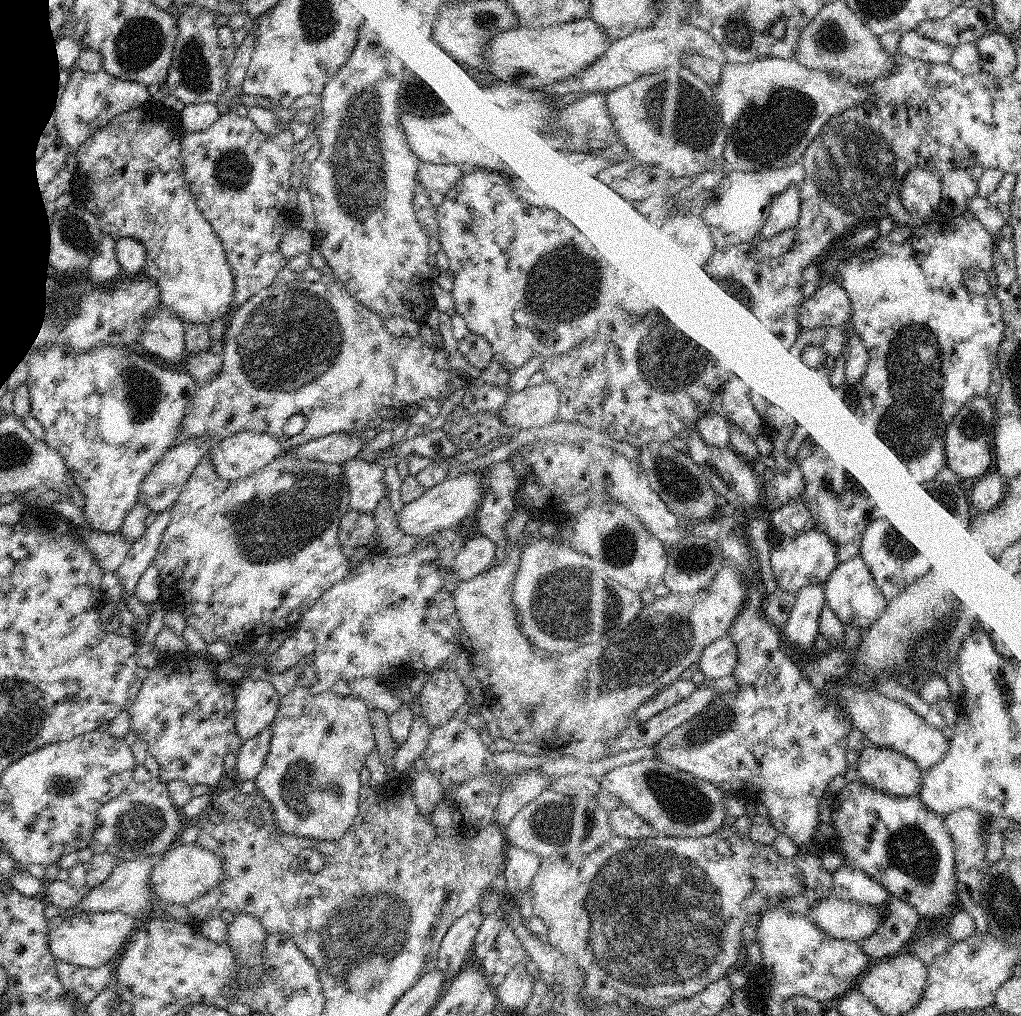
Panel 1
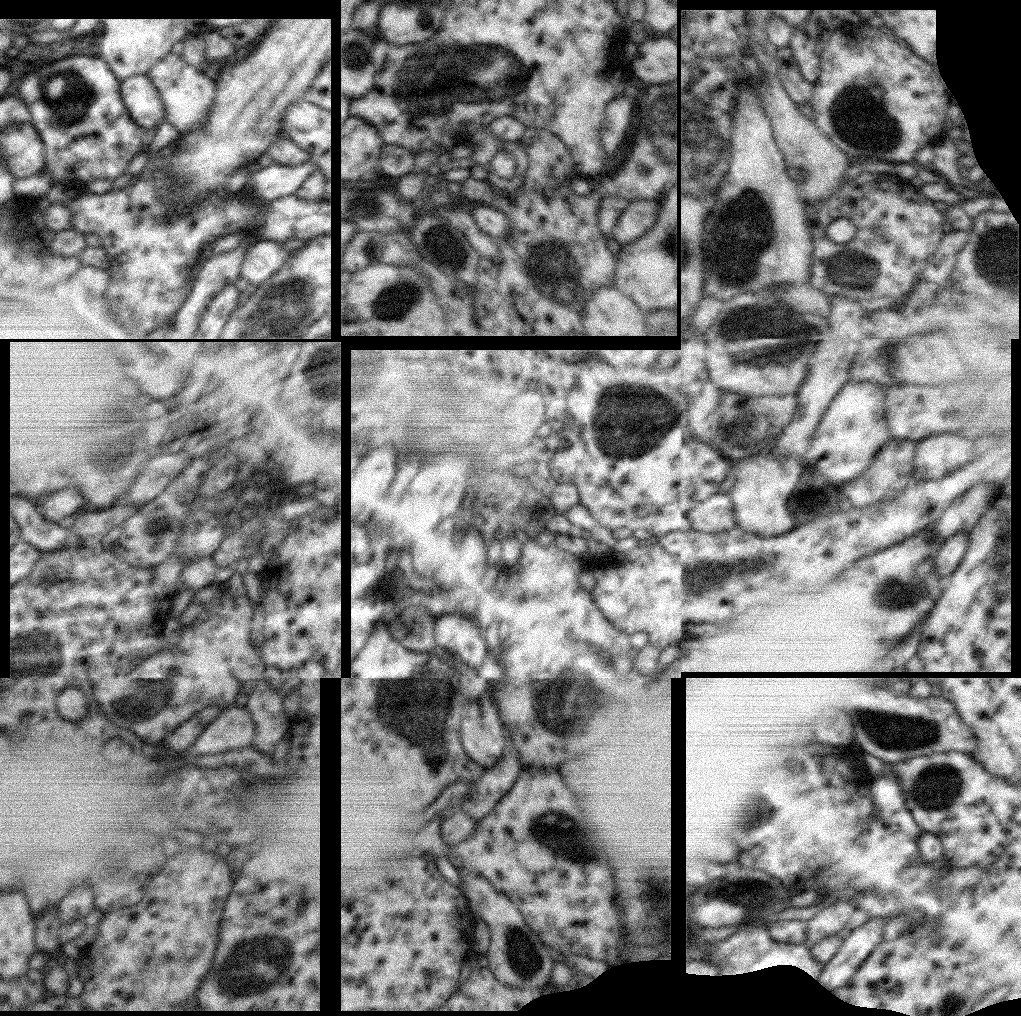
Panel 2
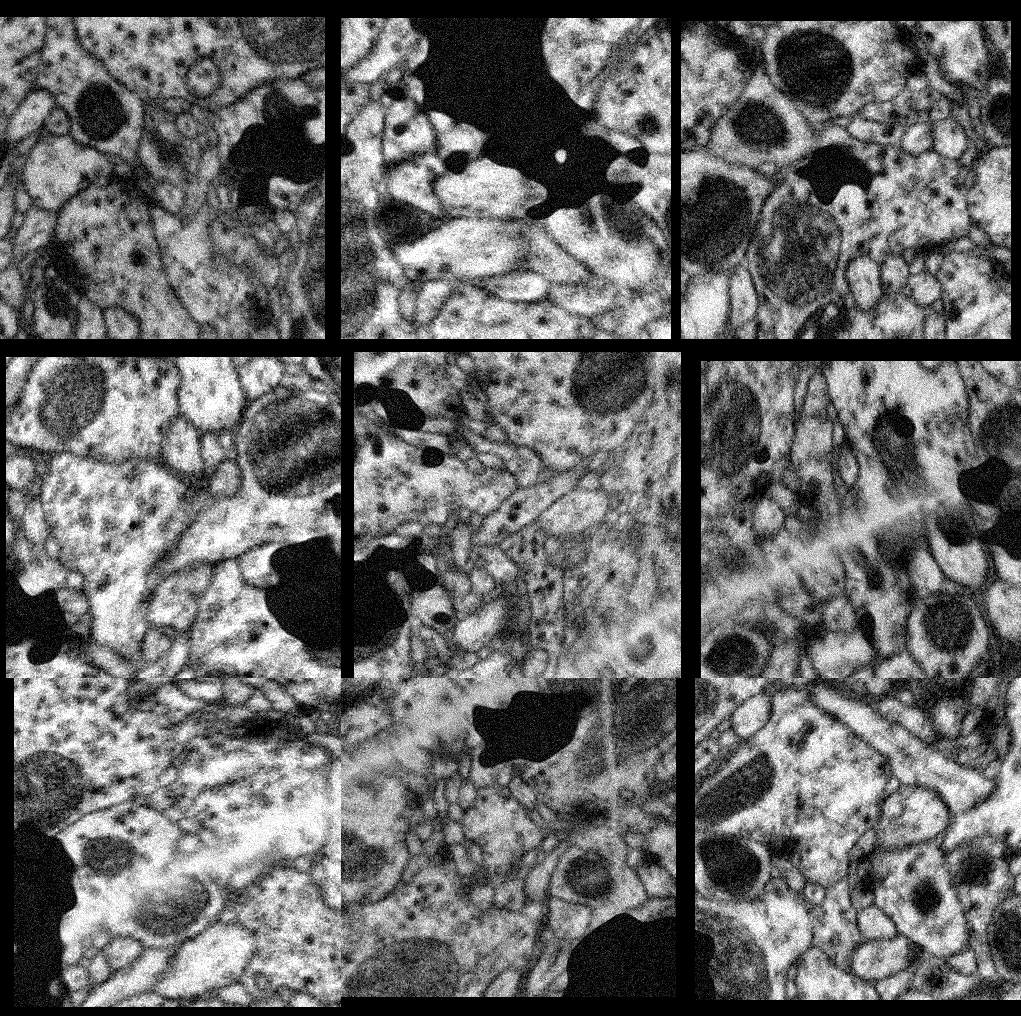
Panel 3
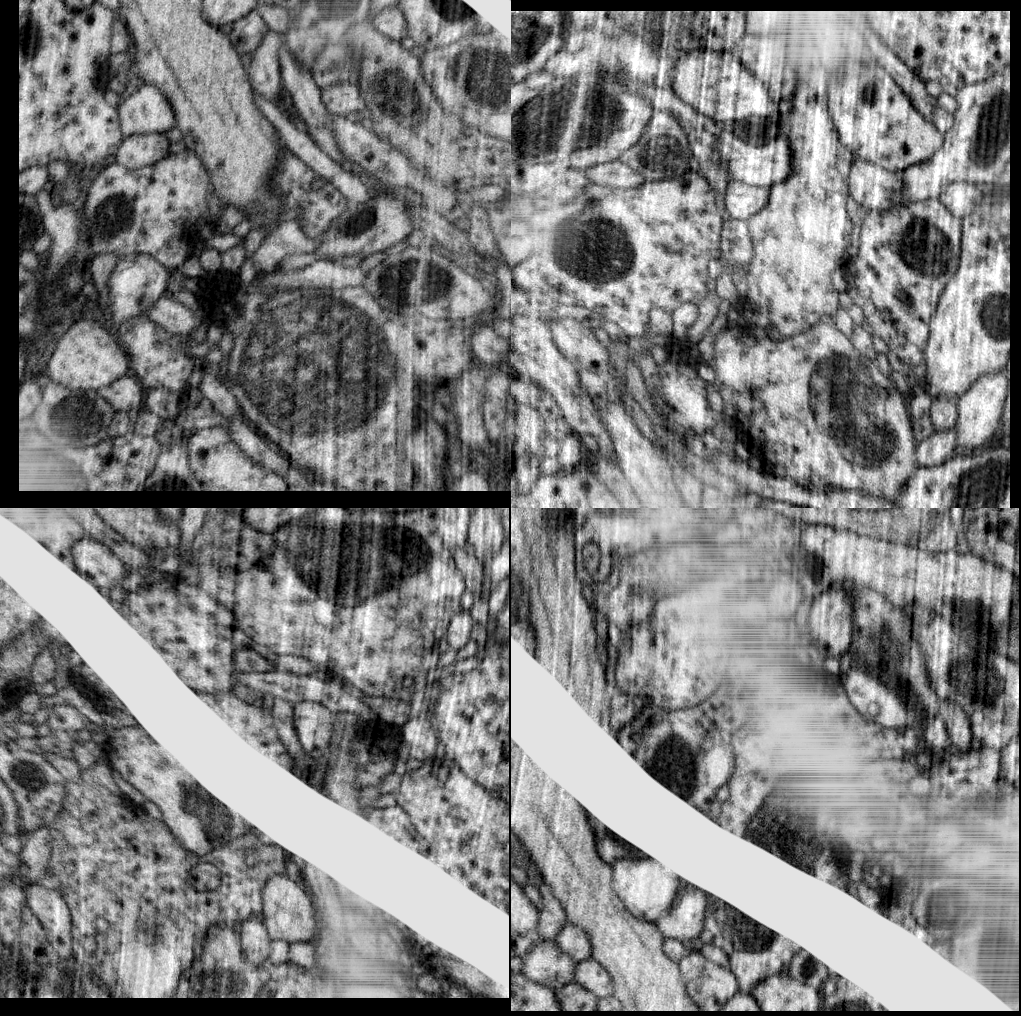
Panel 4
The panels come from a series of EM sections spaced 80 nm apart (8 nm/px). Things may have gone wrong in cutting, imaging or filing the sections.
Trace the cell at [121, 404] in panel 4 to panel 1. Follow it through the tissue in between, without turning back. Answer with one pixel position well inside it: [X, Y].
[856, 1007]

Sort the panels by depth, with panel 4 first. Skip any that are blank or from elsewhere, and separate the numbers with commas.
4, 2, 1, 3

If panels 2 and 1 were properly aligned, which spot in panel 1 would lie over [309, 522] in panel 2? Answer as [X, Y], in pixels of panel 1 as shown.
[444, 638]

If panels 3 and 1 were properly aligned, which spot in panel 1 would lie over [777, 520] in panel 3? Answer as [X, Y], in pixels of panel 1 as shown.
[722, 445]

